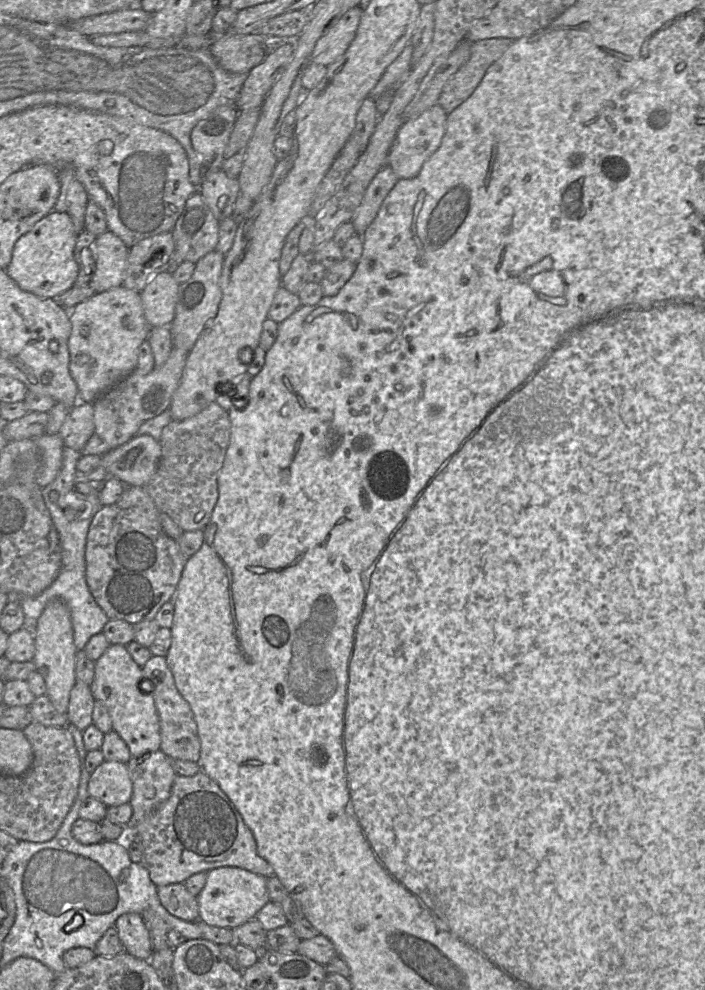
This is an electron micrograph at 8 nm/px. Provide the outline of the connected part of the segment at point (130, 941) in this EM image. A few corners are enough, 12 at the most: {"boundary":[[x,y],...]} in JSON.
{"boundary":[[138,913],[115,922],[128,954],[150,961],[149,932]]}

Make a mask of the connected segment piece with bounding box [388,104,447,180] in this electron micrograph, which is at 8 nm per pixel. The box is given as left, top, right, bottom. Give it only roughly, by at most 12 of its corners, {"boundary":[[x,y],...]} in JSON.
{"boundary":[[435,104],[402,125],[388,155],[414,178],[439,148],[447,113]]}

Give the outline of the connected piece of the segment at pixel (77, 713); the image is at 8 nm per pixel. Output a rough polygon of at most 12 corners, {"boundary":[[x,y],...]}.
{"boundary":[[76,680],[67,711],[69,724],[81,731],[93,723],[90,686]]}

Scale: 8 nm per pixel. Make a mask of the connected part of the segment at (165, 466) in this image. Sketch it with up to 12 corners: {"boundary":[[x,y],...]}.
{"boundary":[[212,402],[172,420],[144,487],[183,531],[204,530],[230,442]]}

